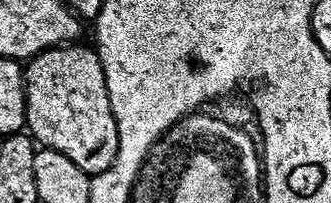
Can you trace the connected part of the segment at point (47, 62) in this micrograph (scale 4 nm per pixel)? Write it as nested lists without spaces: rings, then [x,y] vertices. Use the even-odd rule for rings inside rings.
[[[71,42],[45,48],[25,65],[24,87],[25,127],[41,147],[72,158],[89,177],[99,176],[112,166],[118,153],[116,118],[108,98],[102,63],[93,47],[85,48],[82,42]]]

